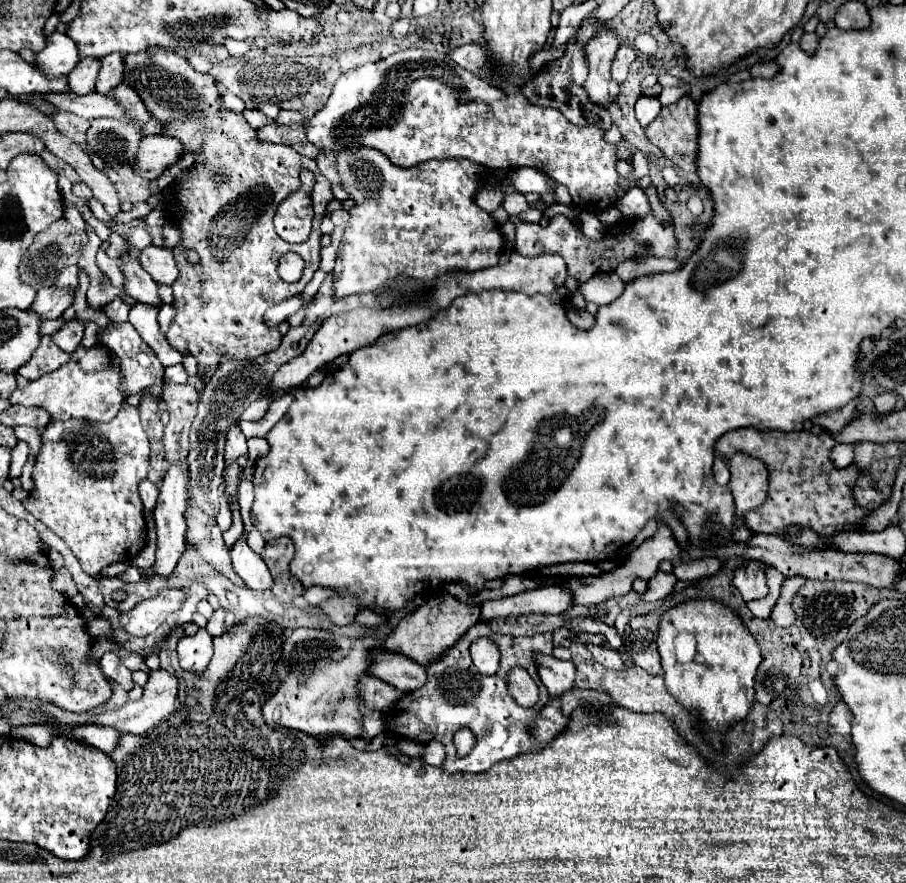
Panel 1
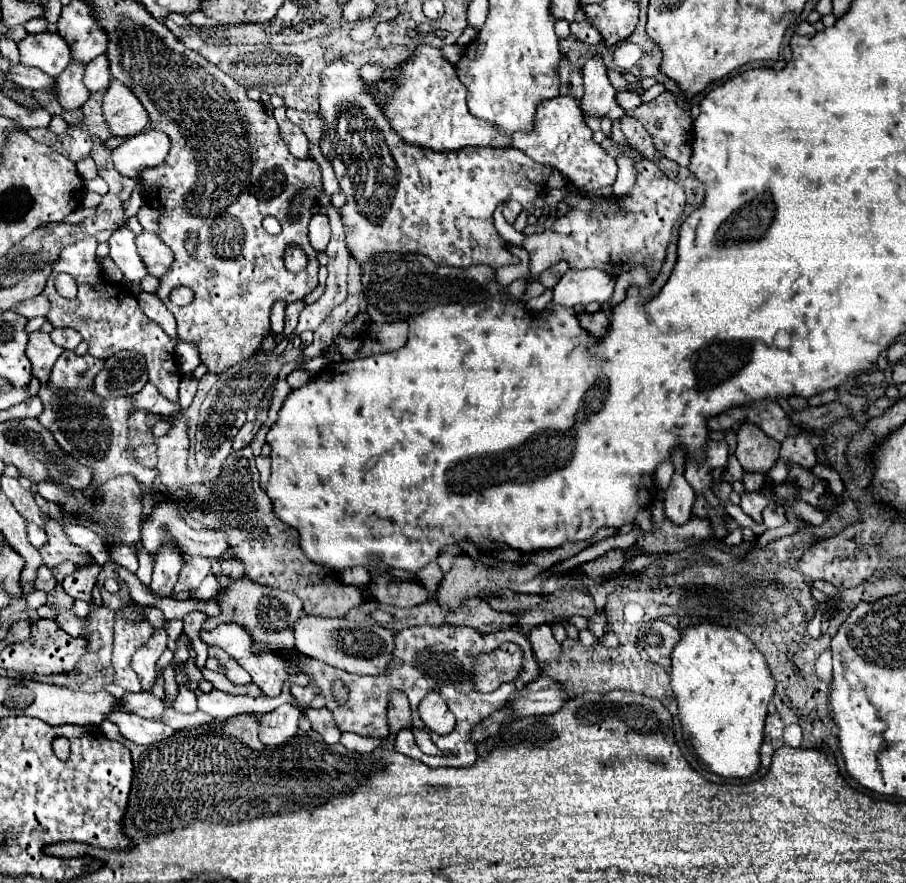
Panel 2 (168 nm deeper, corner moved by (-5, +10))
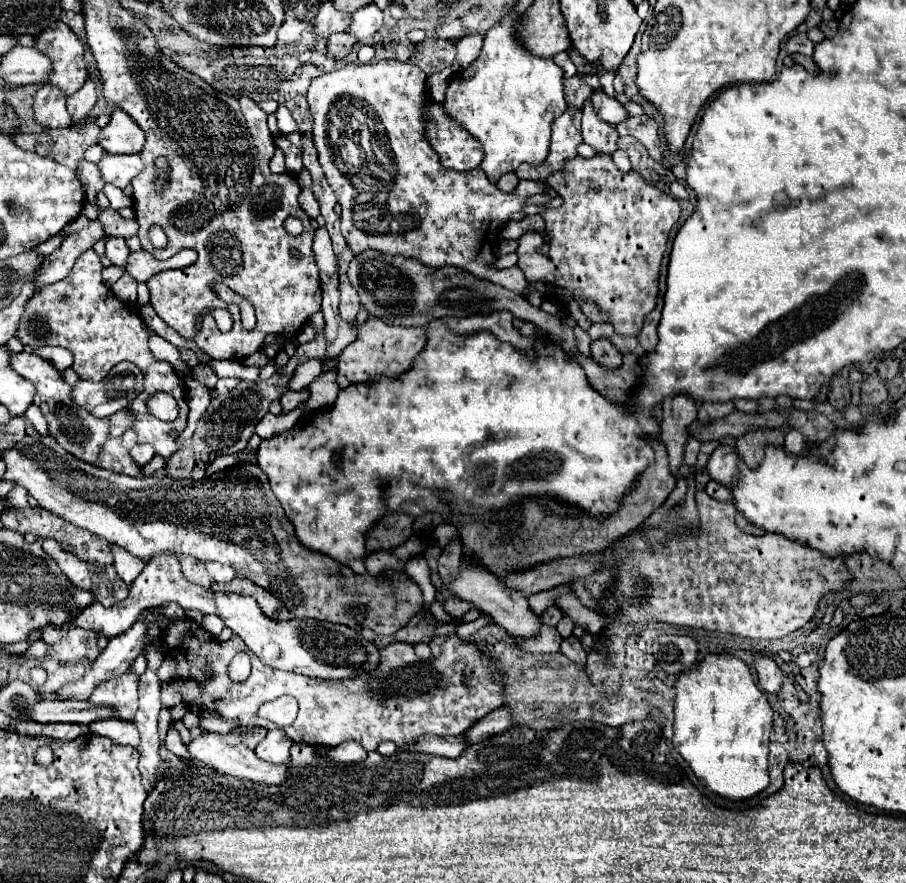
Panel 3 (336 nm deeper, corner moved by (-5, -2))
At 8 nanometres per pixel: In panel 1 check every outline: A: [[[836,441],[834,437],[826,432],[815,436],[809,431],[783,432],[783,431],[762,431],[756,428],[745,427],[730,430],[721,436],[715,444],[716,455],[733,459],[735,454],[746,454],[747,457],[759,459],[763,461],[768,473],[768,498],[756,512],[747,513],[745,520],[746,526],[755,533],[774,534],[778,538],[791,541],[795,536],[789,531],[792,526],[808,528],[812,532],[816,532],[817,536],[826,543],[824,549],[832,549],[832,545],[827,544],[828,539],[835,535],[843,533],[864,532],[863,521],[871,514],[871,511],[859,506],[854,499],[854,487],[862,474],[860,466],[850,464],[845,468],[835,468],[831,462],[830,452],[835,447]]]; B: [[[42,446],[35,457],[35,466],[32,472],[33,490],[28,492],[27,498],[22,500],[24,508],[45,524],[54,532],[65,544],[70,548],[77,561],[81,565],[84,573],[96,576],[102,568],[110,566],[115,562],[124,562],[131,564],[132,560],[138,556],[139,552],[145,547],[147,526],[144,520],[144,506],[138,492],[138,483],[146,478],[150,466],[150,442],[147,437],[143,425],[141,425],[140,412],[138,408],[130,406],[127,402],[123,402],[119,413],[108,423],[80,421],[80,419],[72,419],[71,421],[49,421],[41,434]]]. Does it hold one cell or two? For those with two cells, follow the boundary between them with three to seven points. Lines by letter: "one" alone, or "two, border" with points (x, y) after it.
A: one
B: one

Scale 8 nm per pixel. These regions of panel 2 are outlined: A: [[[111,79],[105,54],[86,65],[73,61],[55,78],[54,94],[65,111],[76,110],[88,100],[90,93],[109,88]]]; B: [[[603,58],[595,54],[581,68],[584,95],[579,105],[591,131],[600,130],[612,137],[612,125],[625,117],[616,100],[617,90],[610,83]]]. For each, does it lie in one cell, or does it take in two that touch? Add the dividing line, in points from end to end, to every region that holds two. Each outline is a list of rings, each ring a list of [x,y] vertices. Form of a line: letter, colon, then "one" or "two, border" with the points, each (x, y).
A: two, border (85, 65), (82, 82), (89, 93)
B: two, border (586, 118), (608, 118), (612, 123)

